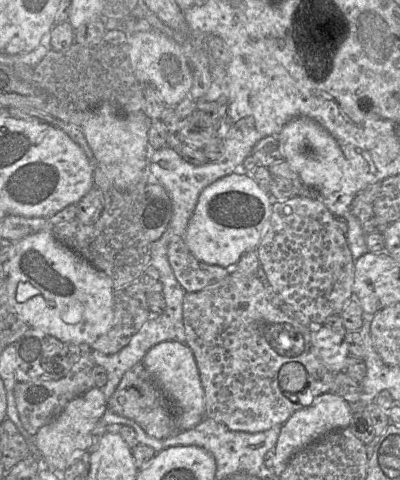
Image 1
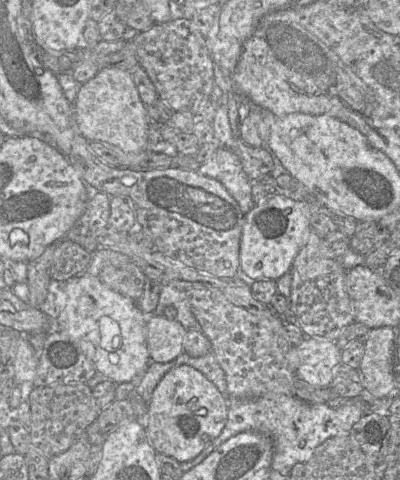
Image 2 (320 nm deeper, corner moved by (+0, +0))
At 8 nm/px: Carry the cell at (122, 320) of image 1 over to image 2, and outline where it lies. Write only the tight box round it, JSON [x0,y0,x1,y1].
[146,315,187,363]

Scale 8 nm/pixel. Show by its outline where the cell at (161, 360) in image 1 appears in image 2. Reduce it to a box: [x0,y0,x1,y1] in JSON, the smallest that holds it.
[144,364,229,463]

